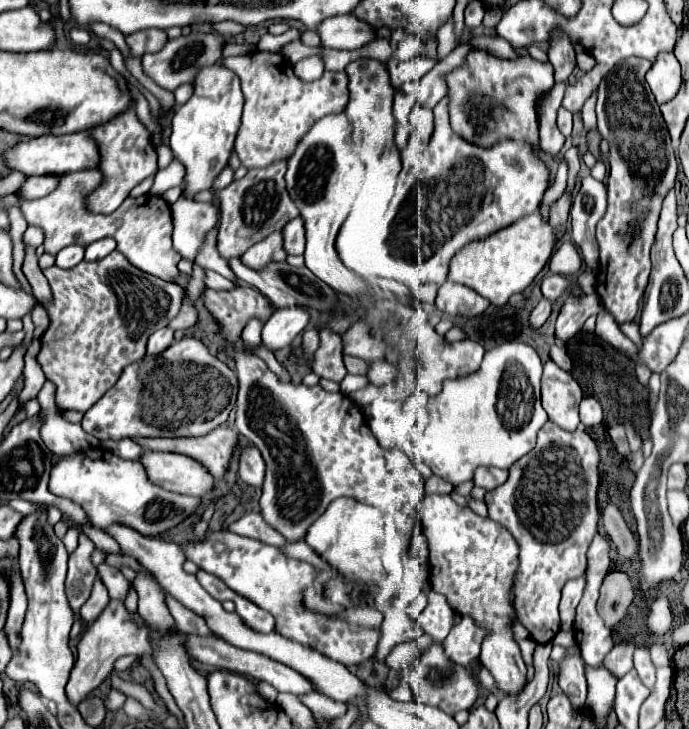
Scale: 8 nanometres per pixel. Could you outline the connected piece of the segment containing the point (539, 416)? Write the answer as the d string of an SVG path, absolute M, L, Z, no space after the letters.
M506 342L484 354L482 366L464 378L446 380L442 392L428 400L430 422L426 426L420 454L424 462L432 468L432 472L452 486L458 486L466 480L474 478L474 470L478 466L496 466L510 468L516 460L520 460L526 452L530 452L536 444L538 430L546 424L548 416L540 406L540 378L542 378L542 362L538 352L524 342Z

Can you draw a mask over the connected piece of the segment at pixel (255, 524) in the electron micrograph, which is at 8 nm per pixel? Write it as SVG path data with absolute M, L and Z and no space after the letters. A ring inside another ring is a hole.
M254 512L246 514L238 522L234 522L230 526L230 530L236 532L236 534L240 534L240 536L250 536L250 538L256 538L260 542L274 544L274 546L286 546L286 544L290 544L284 536L278 536L278 532L274 532L274 528L270 528L270 524L266 524L260 514L254 514Z

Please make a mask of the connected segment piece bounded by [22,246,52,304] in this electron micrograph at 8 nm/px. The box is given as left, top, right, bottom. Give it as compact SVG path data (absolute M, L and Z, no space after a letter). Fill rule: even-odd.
M30 246L25 248L26 255L22 271L31 286L37 302L44 304L44 302L51 300L52 292L46 277L38 265L38 257L35 255L35 250L36 248Z

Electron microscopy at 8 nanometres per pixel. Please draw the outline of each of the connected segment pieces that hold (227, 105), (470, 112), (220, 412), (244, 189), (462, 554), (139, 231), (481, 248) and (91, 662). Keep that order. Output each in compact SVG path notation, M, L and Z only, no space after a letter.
M216 62L210 68L202 68L194 78L194 94L192 98L182 104L174 118L172 118L172 136L170 136L170 150L174 152L176 160L182 162L186 168L184 176L184 198L194 200L194 196L202 190L212 190L214 180L218 174L228 166L230 154L234 150L234 136L240 128L242 116L242 90L240 80Z
M472 50L460 66L444 74L448 86L450 126L466 142L490 148L502 140L518 140L532 150L540 146L538 102L554 86L554 68L550 62L538 62L530 54L506 60L482 50Z
M186 336L170 344L170 348L166 348L166 352L162 354L154 358L144 356L138 364L126 366L114 388L110 388L110 392L106 392L84 414L82 428L98 440L122 440L136 436L158 436L158 438L204 436L228 420L228 414L236 408L236 392L238 392L236 372L230 370L218 356L212 356L200 340Z
M278 162L268 168L252 168L242 180L234 180L228 188L216 192L220 204L218 252L222 258L232 260L234 256L242 256L250 244L258 244L258 240L282 230L290 220L294 220L294 216L300 216L286 190L284 174L286 162Z
M426 496L418 506L417 521L424 528L430 550L432 590L444 594L456 614L470 616L474 624L486 630L480 662L492 672L496 686L504 694L518 694L526 682L526 664L512 632L518 620L512 590L514 574L518 572L518 542L498 522L478 516L470 506L460 506L450 496Z
M98 170L74 172L64 180L64 192L52 192L50 196L38 200L20 200L22 214L30 226L38 226L44 230L44 248L48 254L58 254L62 248L70 244L88 246L100 238L114 238L118 242L118 250L142 272L154 274L166 282L180 282L178 262L182 260L172 246L172 216L170 204L162 196L128 196L118 210L112 214L94 214L86 208L86 198L104 182L104 174Z
M534 212L510 224L508 228L498 230L486 240L472 242L462 248L450 262L450 280L470 286L496 306L504 306L510 296L524 292L534 282L534 278L552 258L558 244L560 236L556 234L550 220L542 218L540 212Z
M110 600L110 604L106 606L106 610L96 618L96 622L84 632L80 644L78 644L78 658L76 664L70 672L70 680L66 684L66 696L70 700L70 704L74 704L78 708L78 704L82 700L88 698L88 694L110 674L114 662L120 656L126 654L134 654L134 656L142 656L142 654L150 654L150 636L146 634L146 626L142 622L142 618L130 616L124 608L122 602L118 600Z

